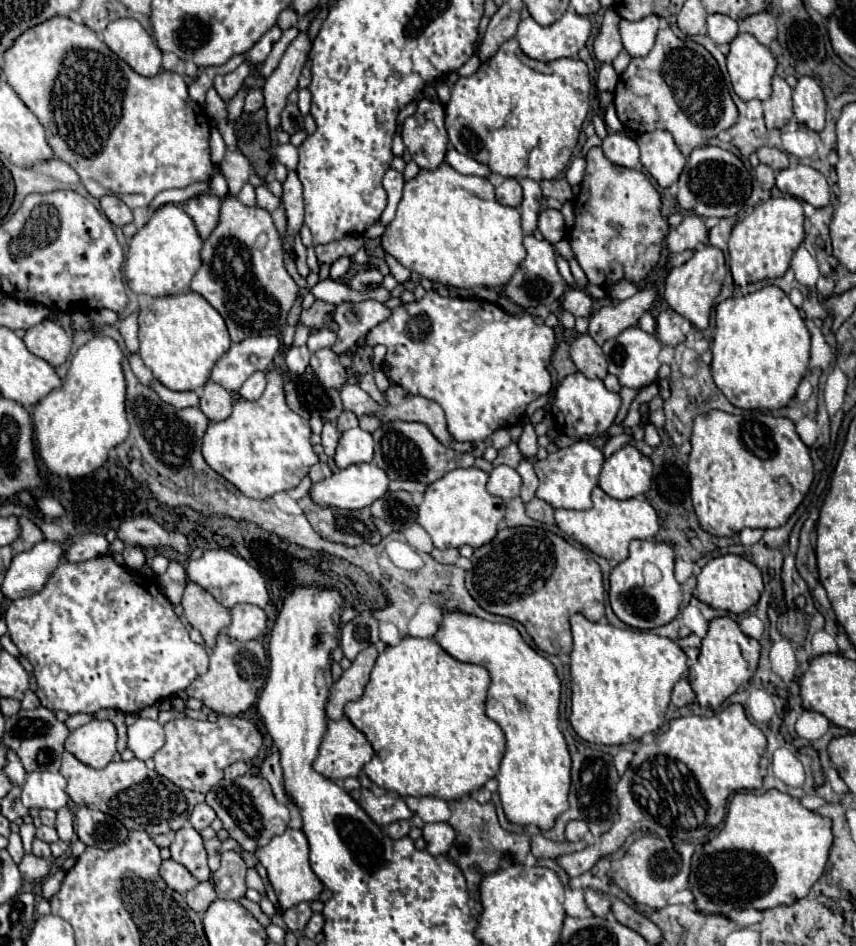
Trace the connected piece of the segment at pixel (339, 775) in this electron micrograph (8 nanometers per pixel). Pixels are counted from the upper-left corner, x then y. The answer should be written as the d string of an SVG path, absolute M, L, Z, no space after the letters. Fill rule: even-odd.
M341 718L337 722L329 720L327 734L321 742L313 768L329 780L343 780L357 776L371 756L371 744L365 734L349 722L349 718Z

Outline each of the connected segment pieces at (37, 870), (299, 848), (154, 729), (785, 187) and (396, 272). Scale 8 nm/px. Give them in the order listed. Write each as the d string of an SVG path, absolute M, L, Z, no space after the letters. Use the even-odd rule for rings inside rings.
M27 854L27 856L23 858L23 862L19 864L19 870L21 870L21 876L23 876L25 882L29 882L29 884L39 884L41 880L45 880L45 878L49 876L51 866L49 866L47 860L37 858L37 856L33 856L33 854Z
M287 828L287 832L279 834L279 836L273 836L269 844L265 844L263 848L257 848L255 856L261 862L261 866L267 870L269 880L271 880L271 884L275 888L275 894L277 894L283 910L293 908L299 902L313 902L323 892L321 880L311 870L309 844L307 844L307 838L305 838L305 834L301 830Z
M137 718L135 724L127 728L127 736L129 736L127 748L133 750L135 758L139 760L153 758L153 754L165 744L163 726L157 720Z
M797 164L793 168L785 168L785 170L777 172L777 188L781 192L789 192L791 196L795 196L815 208L827 206L829 198L831 198L825 176L805 164Z
M385 254L385 262L387 262L389 270L391 270L391 276L395 276L397 282L405 282L405 280L411 278L411 270L409 270L409 268L403 268L403 266L393 258L393 256Z

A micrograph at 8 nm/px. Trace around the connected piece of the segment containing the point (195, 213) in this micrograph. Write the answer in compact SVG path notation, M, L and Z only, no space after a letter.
M203 192L203 194L199 194L199 196L193 196L193 198L187 202L185 212L193 218L197 230L199 230L199 236L201 236L203 240L205 240L205 238L213 232L213 228L217 226L217 222L219 222L219 208L221 208L223 200L229 198L229 196L231 196L231 194L219 198L219 196L213 196L213 194L209 194L209 192Z

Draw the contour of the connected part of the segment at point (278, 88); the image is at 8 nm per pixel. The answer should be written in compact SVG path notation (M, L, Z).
M299 34L283 54L279 66L275 72L265 80L263 94L265 94L265 108L267 108L267 124L271 130L271 136L275 136L275 130L279 126L281 110L287 104L287 96L297 88L297 80L301 76L301 68L307 60L307 54L311 50L311 42L307 34Z

